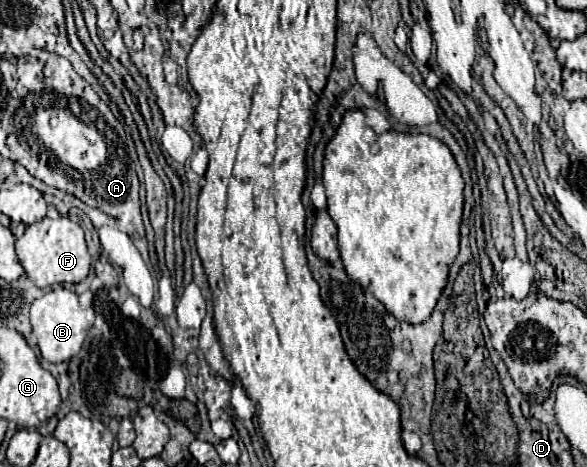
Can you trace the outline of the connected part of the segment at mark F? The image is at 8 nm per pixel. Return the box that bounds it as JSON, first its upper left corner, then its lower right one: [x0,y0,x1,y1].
[16,217,90,287]

